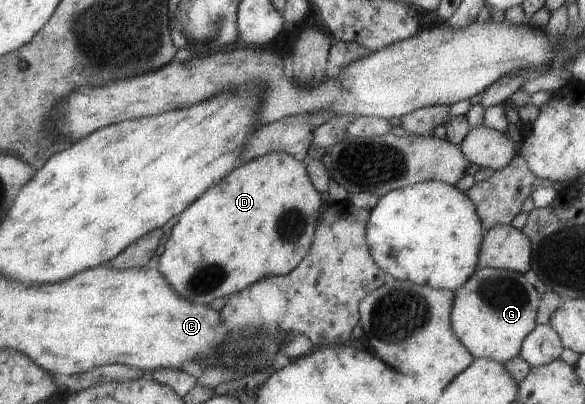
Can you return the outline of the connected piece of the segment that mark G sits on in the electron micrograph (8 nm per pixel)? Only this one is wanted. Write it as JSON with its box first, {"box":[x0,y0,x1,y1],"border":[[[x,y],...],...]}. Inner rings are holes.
{"box":[451,267,541,363],"border":[[[489,267],[477,272],[454,292],[451,312],[453,332],[473,354],[505,363],[520,356],[522,343],[535,330],[541,295],[524,274]]]}

